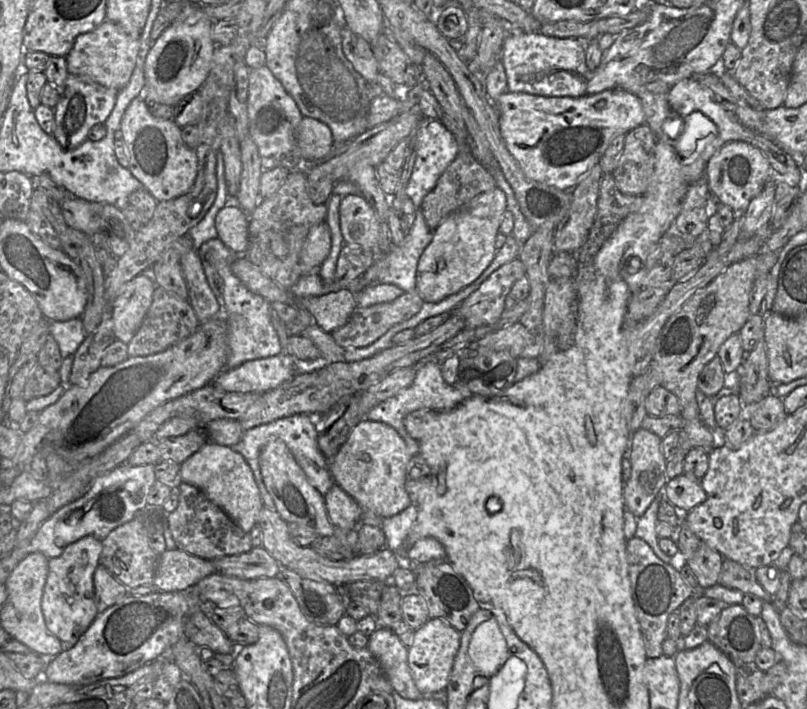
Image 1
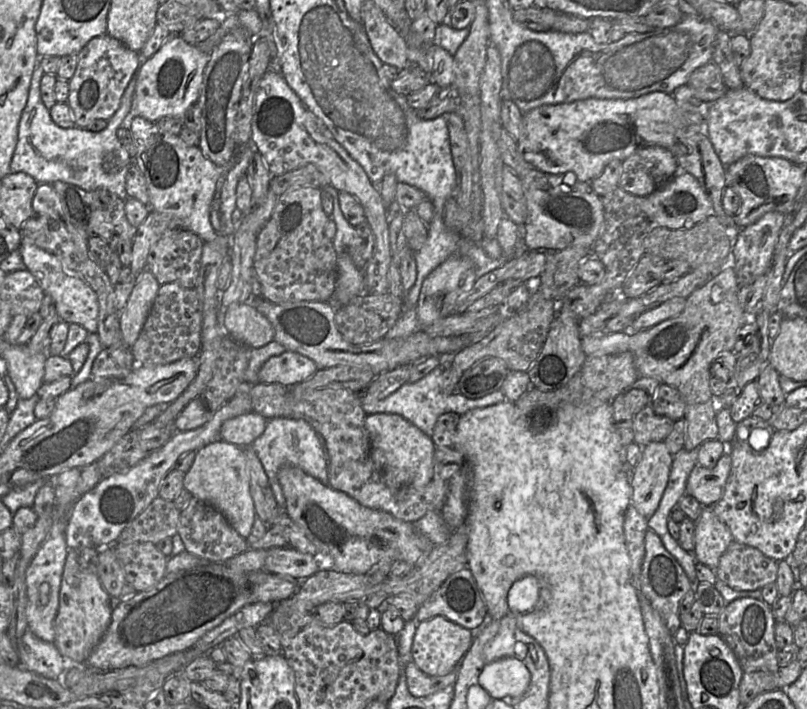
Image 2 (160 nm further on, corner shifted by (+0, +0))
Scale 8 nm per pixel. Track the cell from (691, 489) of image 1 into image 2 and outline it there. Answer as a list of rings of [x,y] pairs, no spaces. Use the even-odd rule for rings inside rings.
[[[724,453],[713,468],[696,465],[686,484],[686,493],[696,498],[703,506],[713,506],[724,492],[731,471],[731,457]]]

